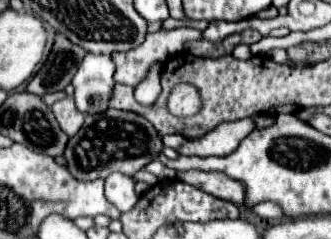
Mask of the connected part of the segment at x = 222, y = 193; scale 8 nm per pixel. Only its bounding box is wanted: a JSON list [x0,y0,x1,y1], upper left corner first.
[177,171,245,205]

